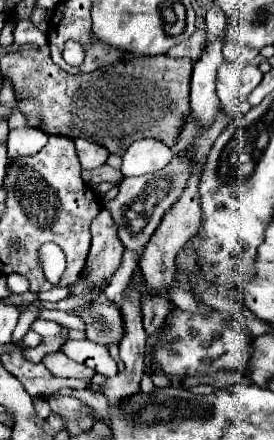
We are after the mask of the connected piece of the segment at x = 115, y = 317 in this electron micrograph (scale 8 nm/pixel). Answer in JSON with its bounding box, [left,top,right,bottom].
[70,295,124,345]

